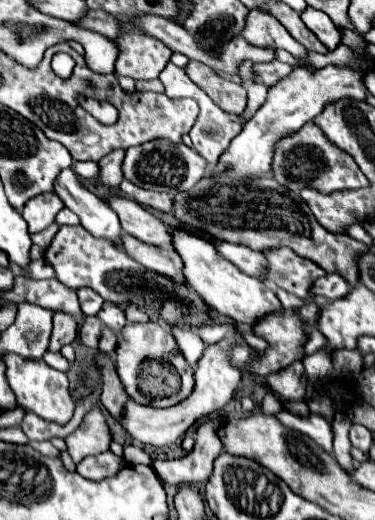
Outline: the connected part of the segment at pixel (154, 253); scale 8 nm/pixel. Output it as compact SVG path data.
M128 234L122 236L122 246L146 270L162 274L162 276L170 278L174 284L186 286L186 280L184 280L184 274L182 274L184 264L182 264L176 250L164 250L164 248L150 246L150 244L144 244L144 242L136 240L134 236L128 236Z

